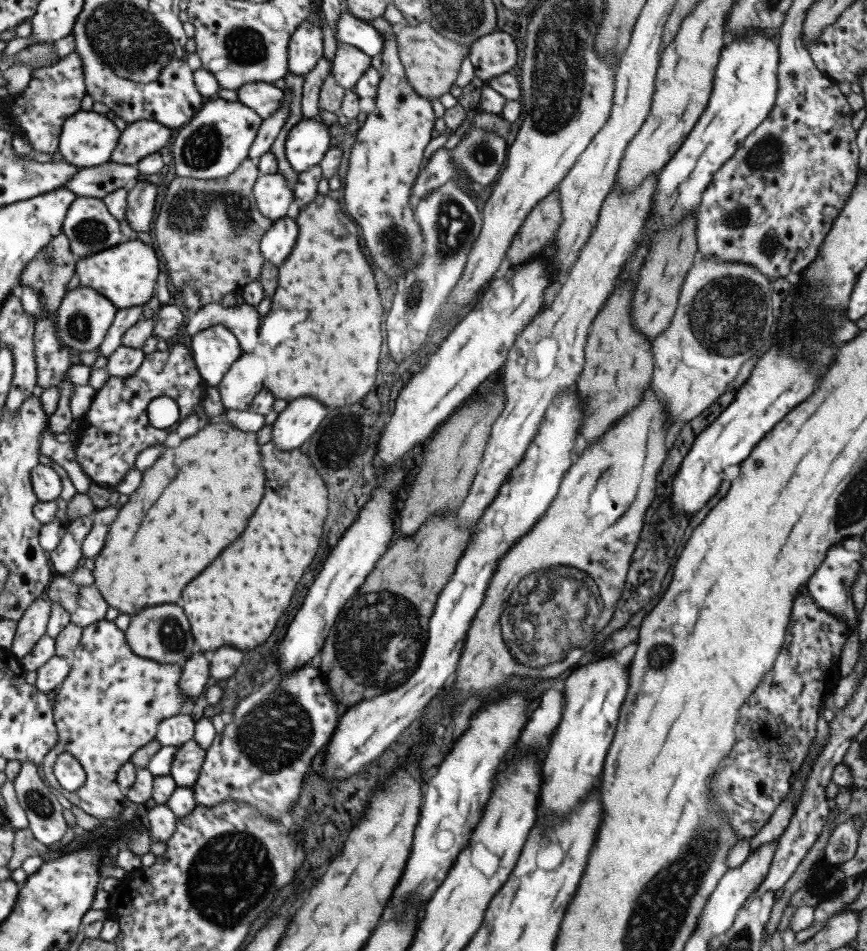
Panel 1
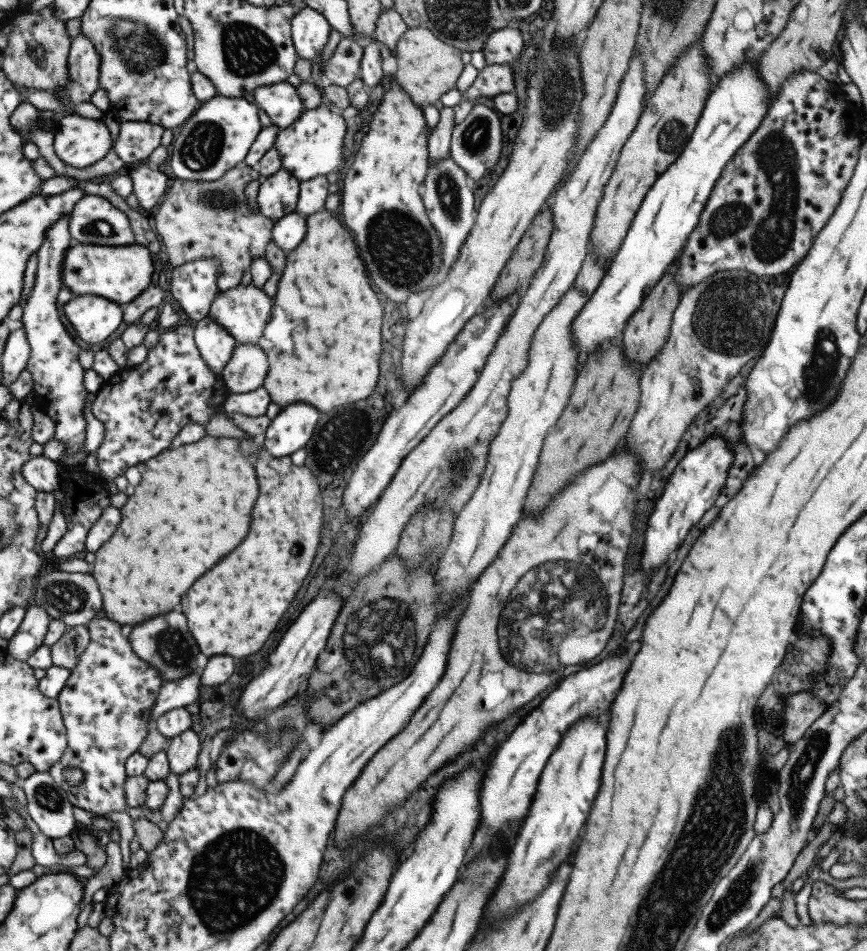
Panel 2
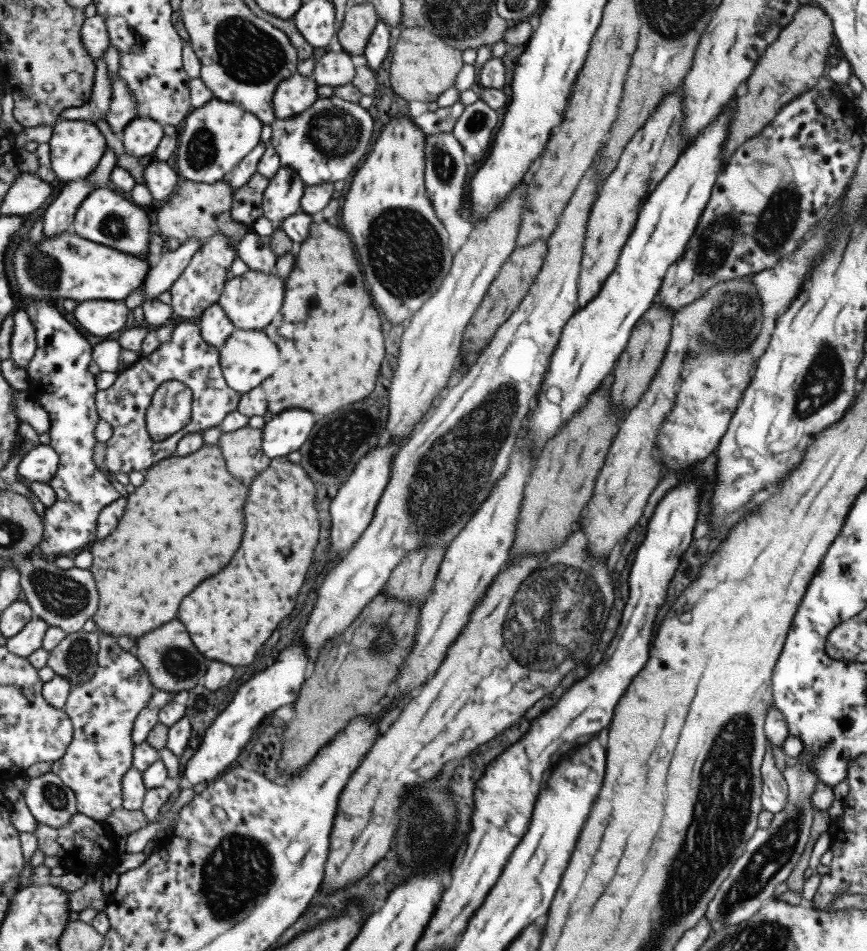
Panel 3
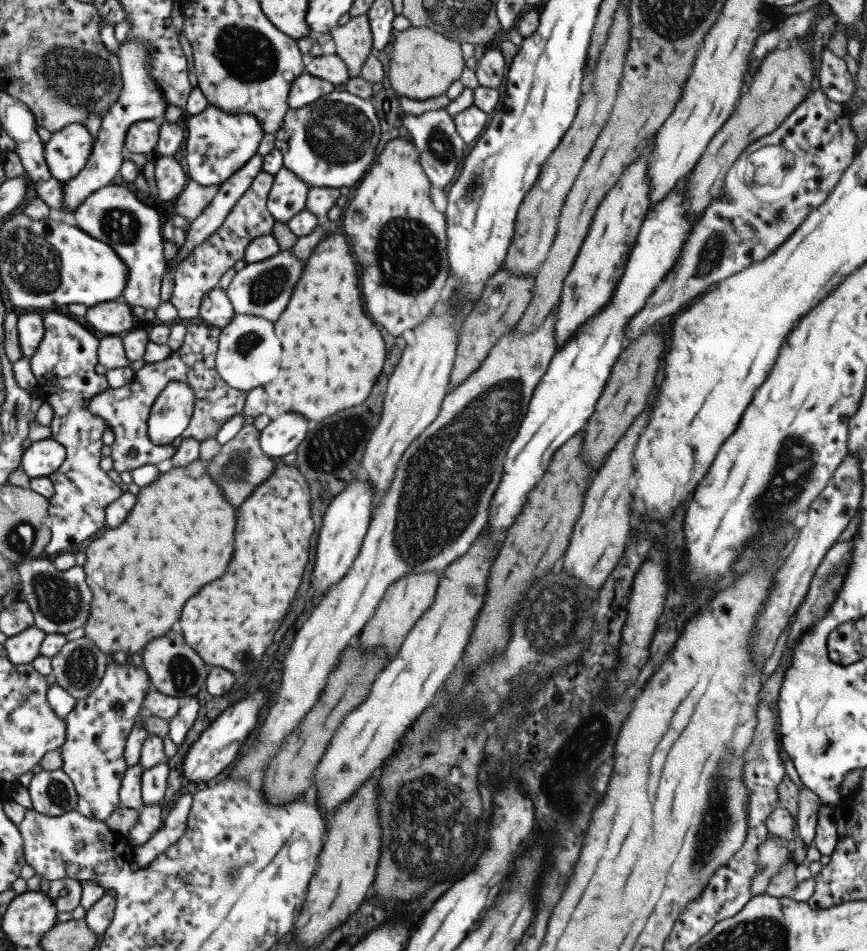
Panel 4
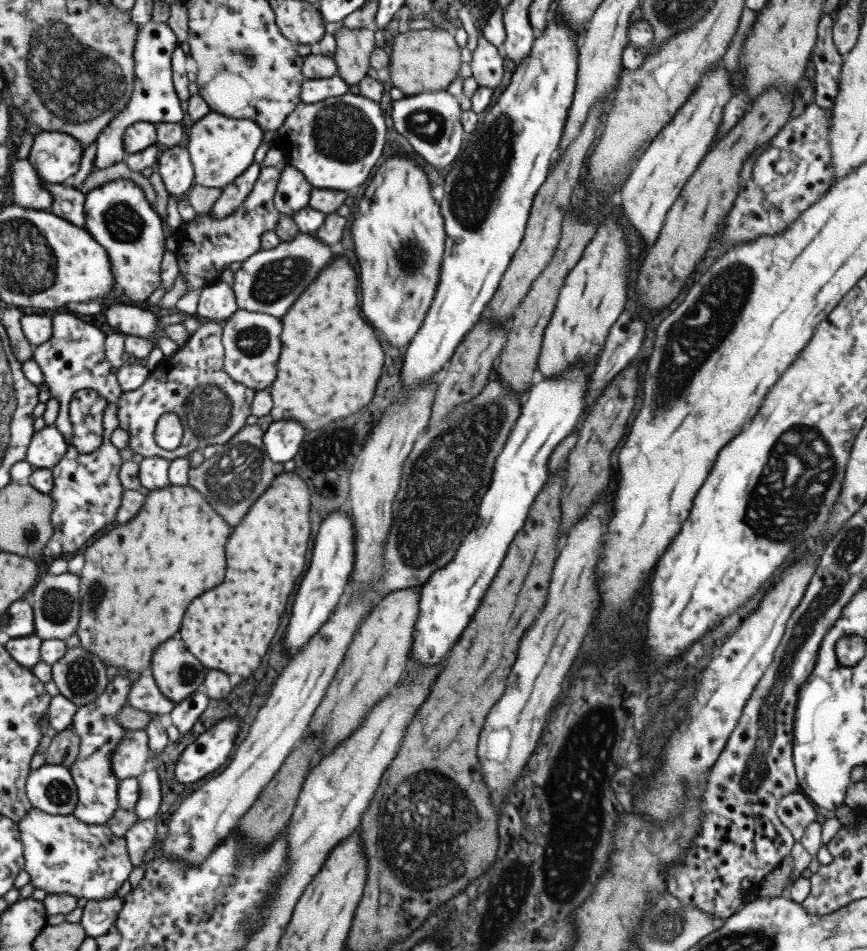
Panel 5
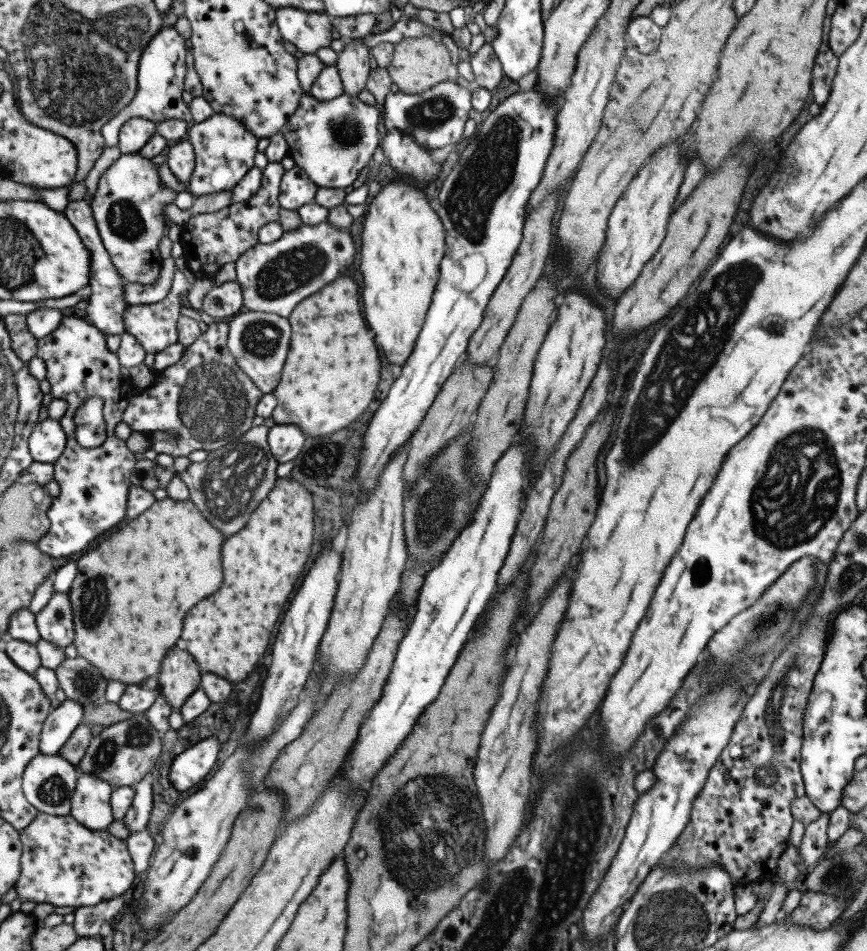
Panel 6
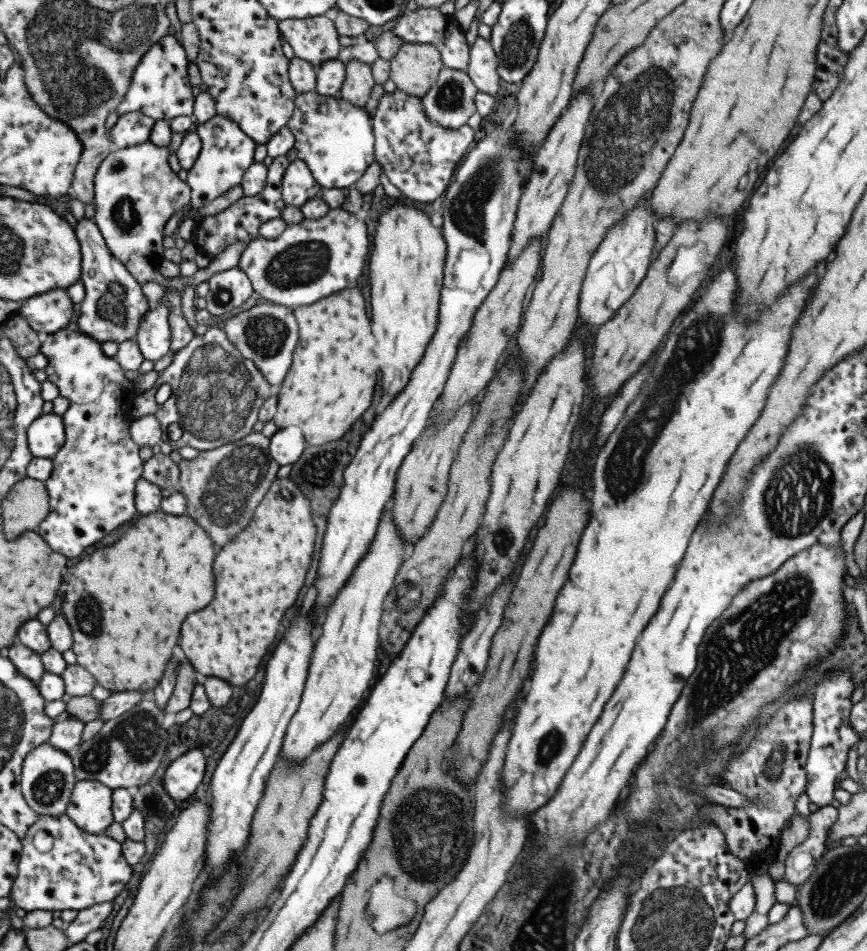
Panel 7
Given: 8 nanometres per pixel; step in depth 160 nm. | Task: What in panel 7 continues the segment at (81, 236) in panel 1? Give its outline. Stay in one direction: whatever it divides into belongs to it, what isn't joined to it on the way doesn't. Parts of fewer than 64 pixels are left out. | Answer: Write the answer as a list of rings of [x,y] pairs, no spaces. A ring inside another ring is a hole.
[[[151,141],[145,142],[143,144],[138,144],[137,146],[133,146],[131,148],[115,148],[112,153],[103,161],[101,167],[99,167],[99,171],[97,172],[97,176],[95,176],[95,216],[94,221],[99,225],[99,228],[102,230],[103,236],[106,238],[106,243],[108,247],[111,249],[111,252],[114,253],[119,260],[122,261],[123,264],[126,264],[126,267],[129,269],[129,272],[135,276],[135,278],[144,285],[147,282],[157,282],[164,285],[167,285],[170,288],[170,284],[168,284],[168,279],[165,278],[164,274],[160,273],[161,265],[163,264],[164,259],[164,238],[163,230],[165,230],[165,224],[171,220],[171,216],[177,212],[177,210],[181,210],[181,208],[186,208],[185,216],[188,216],[191,210],[192,204],[192,190],[190,184],[187,182],[183,182],[177,173],[173,172],[173,168],[171,168],[171,164],[169,164],[169,148],[167,146],[159,146],[157,144],[153,144]]]

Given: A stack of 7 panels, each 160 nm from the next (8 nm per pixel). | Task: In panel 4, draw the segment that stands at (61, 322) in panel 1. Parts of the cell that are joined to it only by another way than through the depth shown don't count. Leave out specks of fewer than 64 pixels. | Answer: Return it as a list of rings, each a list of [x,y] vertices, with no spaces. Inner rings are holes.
[[[123,300],[109,301],[89,307],[86,322],[90,328],[107,335],[124,335],[133,328],[132,307]]]

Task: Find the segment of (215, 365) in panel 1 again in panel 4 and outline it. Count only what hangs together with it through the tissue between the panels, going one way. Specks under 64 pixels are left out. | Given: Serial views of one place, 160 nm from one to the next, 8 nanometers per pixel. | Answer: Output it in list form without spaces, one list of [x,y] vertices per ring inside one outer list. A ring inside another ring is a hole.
[[[217,287],[204,296],[200,317],[207,324],[223,329],[234,321],[235,316],[235,306],[225,289]]]

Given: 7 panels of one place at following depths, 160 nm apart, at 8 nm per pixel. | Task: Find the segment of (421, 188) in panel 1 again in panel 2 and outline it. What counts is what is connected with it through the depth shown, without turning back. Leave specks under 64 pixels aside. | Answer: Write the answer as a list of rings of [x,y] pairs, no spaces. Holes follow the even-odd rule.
[[[445,106],[439,111],[437,125],[428,133],[427,163],[429,165],[433,165],[435,161],[448,156],[450,134],[453,127],[453,110]]]

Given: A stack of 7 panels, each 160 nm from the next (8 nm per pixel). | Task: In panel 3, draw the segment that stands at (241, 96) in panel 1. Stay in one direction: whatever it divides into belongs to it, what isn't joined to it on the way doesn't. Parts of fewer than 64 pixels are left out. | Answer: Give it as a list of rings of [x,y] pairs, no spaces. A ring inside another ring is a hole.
[[[296,73],[285,82],[279,84],[275,92],[275,116],[279,120],[293,118],[311,109],[320,100],[317,94],[316,80]]]

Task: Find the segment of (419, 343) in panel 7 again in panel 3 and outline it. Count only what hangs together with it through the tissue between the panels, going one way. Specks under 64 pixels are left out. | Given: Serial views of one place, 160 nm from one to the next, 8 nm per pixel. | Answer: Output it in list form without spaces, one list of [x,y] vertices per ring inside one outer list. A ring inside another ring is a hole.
[[[403,114],[391,117],[376,136],[374,147],[362,165],[351,177],[347,194],[343,196],[341,220],[343,228],[351,232],[355,248],[359,248],[359,260],[363,260],[363,272],[367,272],[367,284],[371,284],[371,296],[379,304],[379,312],[387,316],[393,325],[405,324],[410,316],[431,296],[452,263],[447,247],[447,232],[434,215],[424,187],[426,134]]]

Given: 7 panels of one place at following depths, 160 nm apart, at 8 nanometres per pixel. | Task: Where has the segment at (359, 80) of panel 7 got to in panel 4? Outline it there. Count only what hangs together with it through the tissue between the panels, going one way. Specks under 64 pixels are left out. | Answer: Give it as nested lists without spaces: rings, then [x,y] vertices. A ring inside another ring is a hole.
[[[366,13],[346,18],[329,34],[335,46],[334,55],[344,62],[350,78],[359,77],[371,50],[371,32],[369,32]]]

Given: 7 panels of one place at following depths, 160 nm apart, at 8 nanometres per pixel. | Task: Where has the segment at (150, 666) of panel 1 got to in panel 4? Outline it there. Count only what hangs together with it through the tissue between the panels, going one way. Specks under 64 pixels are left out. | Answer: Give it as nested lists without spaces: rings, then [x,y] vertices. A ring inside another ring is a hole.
[[[110,658],[105,676],[99,686],[87,698],[77,699],[75,708],[66,716],[67,740],[62,746],[64,765],[62,769],[73,779],[78,790],[78,808],[85,816],[95,820],[106,821],[122,806],[122,780],[126,775],[128,764],[125,751],[129,733],[138,720],[138,715],[144,710],[147,695],[152,688],[150,675],[144,667],[137,667],[135,663],[117,664]]]

